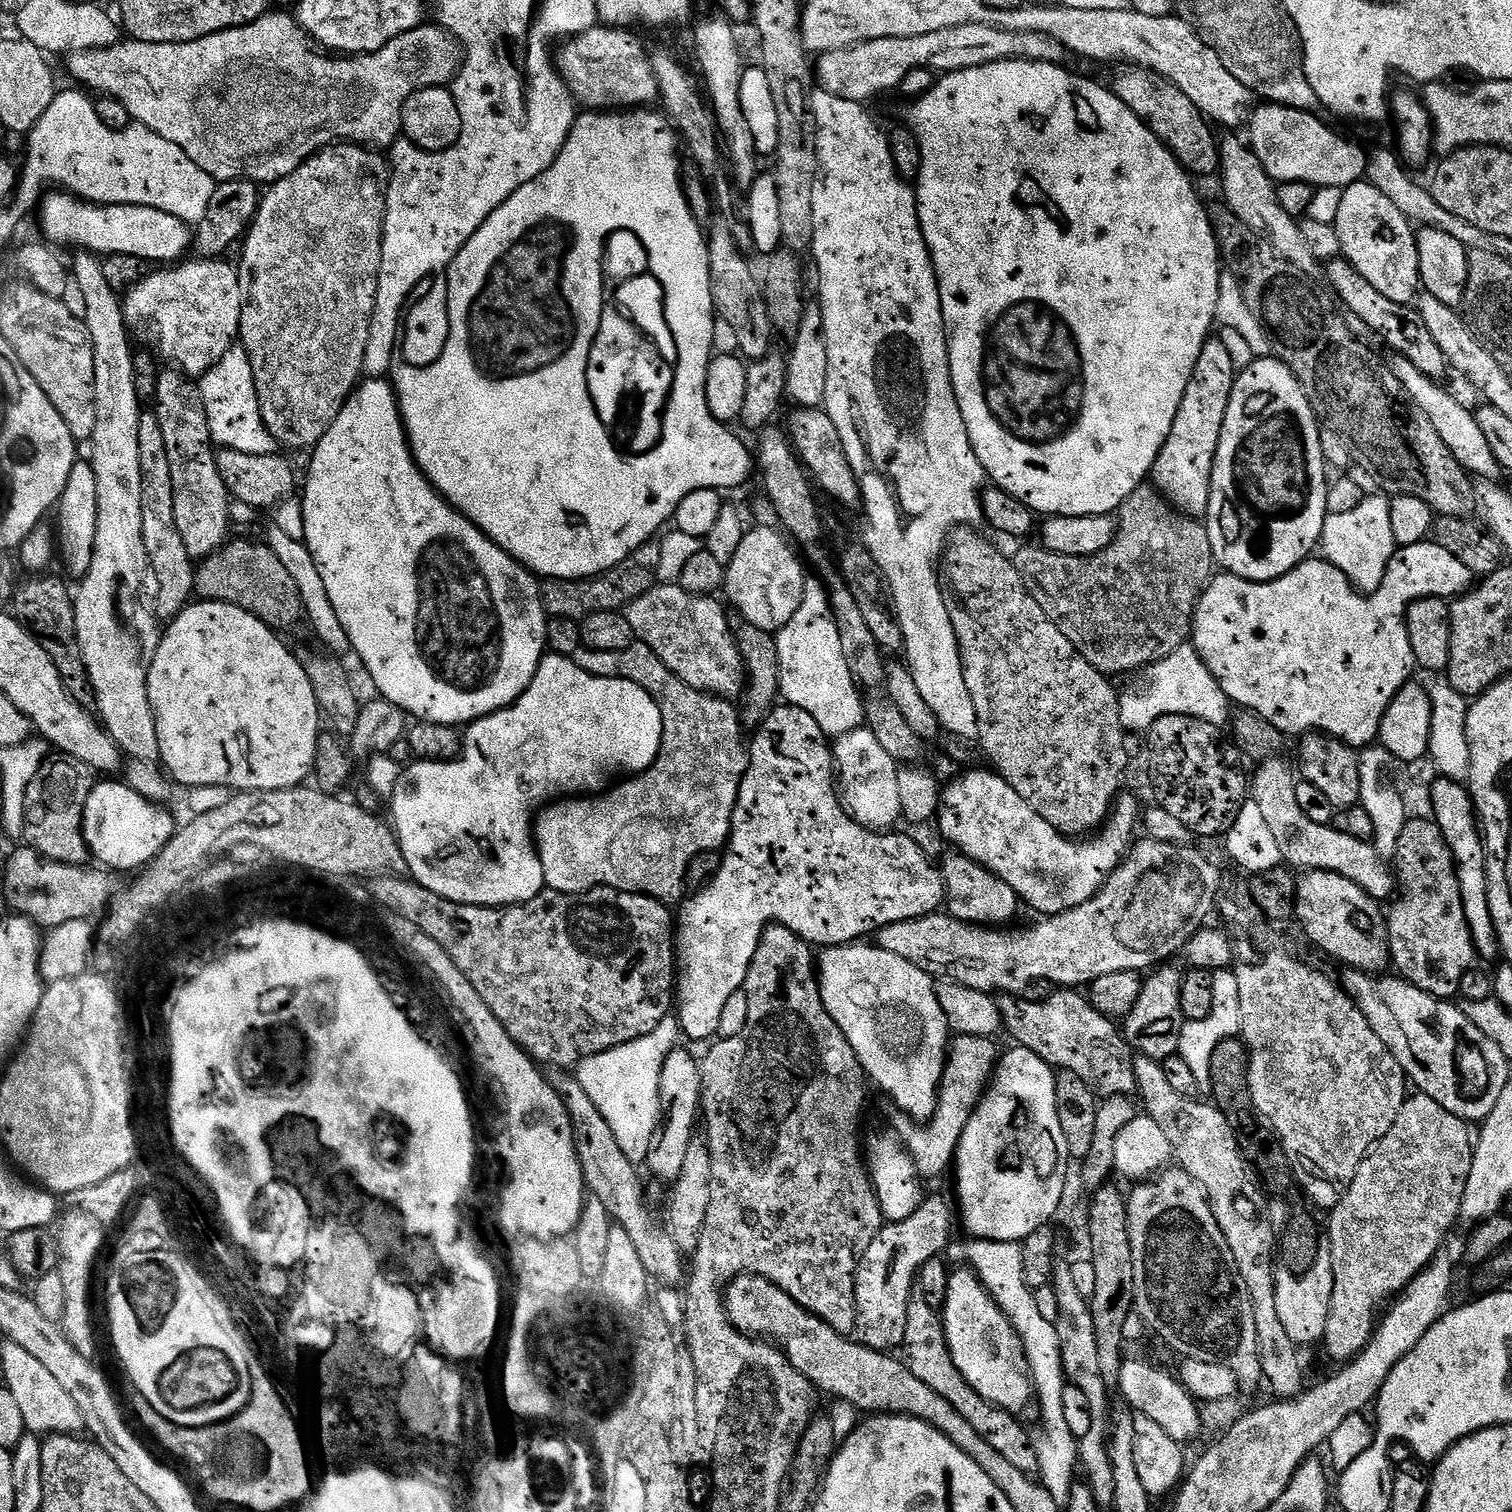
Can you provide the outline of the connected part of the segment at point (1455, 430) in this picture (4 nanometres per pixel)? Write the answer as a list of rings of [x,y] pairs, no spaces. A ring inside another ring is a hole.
[[[1396,356],[1393,361],[1390,367],[1398,378],[1398,382],[1408,391],[1408,397],[1420,407],[1422,414],[1430,418],[1430,426],[1438,430],[1438,438],[1446,442],[1450,454],[1454,454],[1454,458],[1465,472],[1480,480],[1499,481],[1499,476],[1502,476],[1500,463],[1498,458],[1494,458],[1490,445],[1486,443],[1486,438],[1483,437],[1482,430],[1478,427],[1475,411],[1471,407],[1468,409],[1466,405],[1459,404],[1446,389],[1440,388],[1444,386],[1432,380],[1422,370],[1418,370],[1418,366],[1414,366],[1406,358]]]

